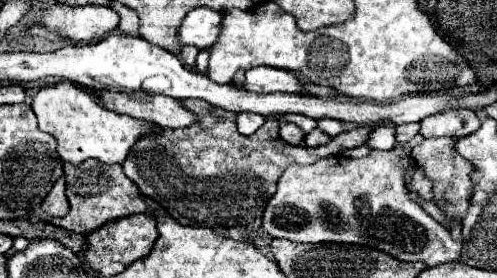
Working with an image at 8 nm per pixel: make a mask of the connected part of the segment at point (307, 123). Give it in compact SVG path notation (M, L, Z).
M288 113L288 115L282 115L284 117L284 121L292 121L292 123L296 123L302 131L306 131L306 133L310 133L314 127L316 127L316 119L312 119L312 117L306 117L306 115L294 115L294 113Z

